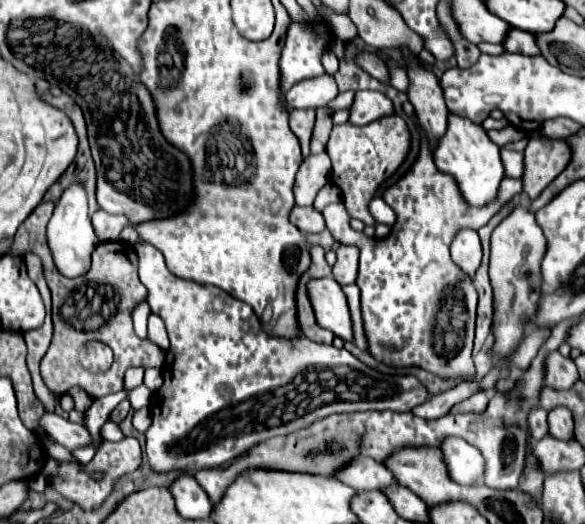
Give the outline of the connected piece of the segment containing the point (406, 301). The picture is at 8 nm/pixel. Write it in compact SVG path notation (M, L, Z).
M422 139L422 153L410 171L396 181L390 189L384 191L384 201L396 211L398 219L388 237L366 237L363 232L354 231L350 226L351 217L343 202L330 203L322 215L326 219L328 231L340 243L352 243L360 249L360 269L358 269L358 287L362 291L362 317L368 337L368 351L378 361L392 367L422 367L440 377L470 377L474 373L472 363L472 341L474 341L474 319L476 319L476 301L478 291L472 279L460 271L450 257L450 243L458 229L468 227L478 231L488 223L488 219L506 203L512 195L522 193L522 181L504 177L496 203L486 207L464 205L458 185L446 173L440 173L432 161L426 141Z

